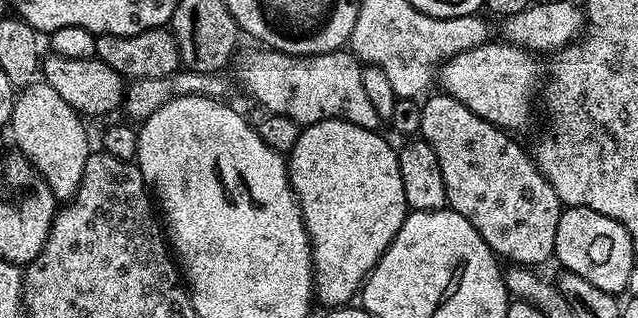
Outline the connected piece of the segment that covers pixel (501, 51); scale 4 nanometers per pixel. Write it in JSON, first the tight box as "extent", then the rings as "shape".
{"extent":[441,42,540,130],"shape":[[[488,42],[473,50],[465,50],[447,61],[441,69],[442,91],[461,102],[473,114],[485,118],[504,130],[523,128],[531,120],[531,107],[535,95],[540,95],[539,64],[526,48],[518,48],[510,42]]]}

